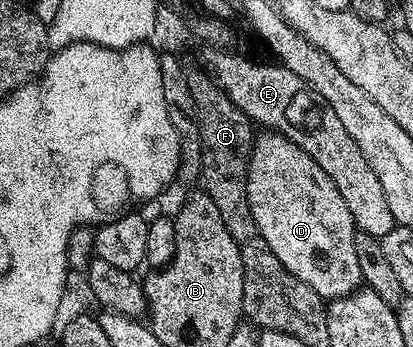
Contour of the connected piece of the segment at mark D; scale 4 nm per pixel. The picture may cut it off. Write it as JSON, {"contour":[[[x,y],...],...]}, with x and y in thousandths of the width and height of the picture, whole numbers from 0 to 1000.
{"contour":[[[639,375],[632,383],[613,401],[600,458],[596,571],[644,709],[654,709],[663,744],[673,744],[712,801],[741,813],[741,824],[751,824],[751,836],[770,844],[787,870],[843,853],[877,818],[862,718],[867,660],[847,617],[847,594],[838,594],[828,559],[818,559],[818,536],[809,536],[799,501],[789,501],[789,490],[780,490],[741,432],[695,403],[680,380]]]}

